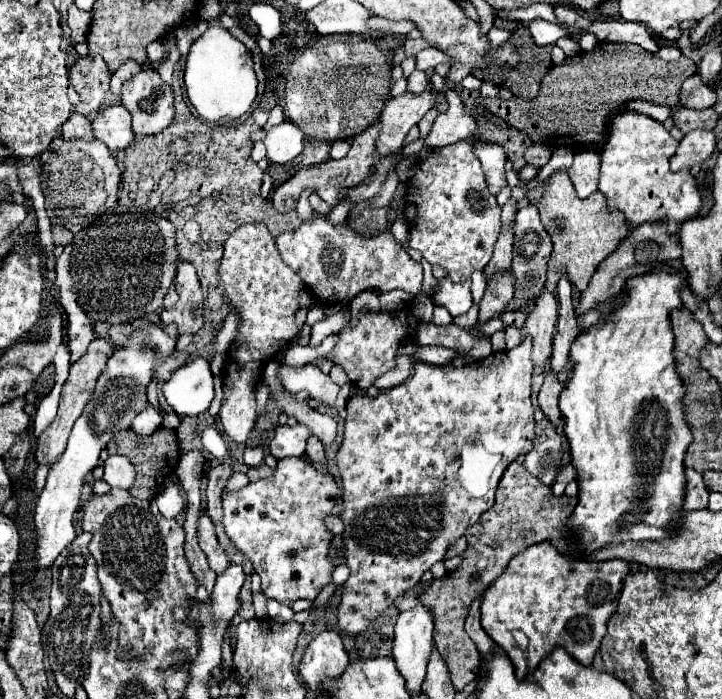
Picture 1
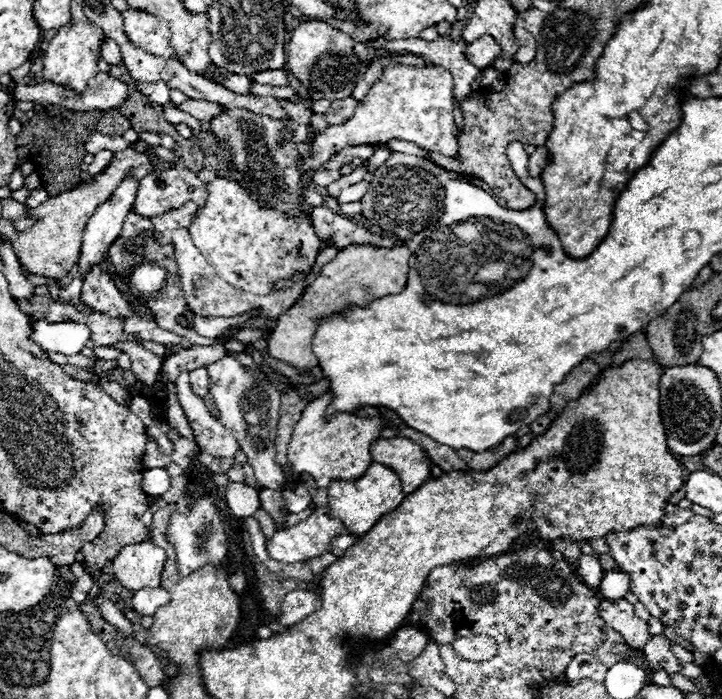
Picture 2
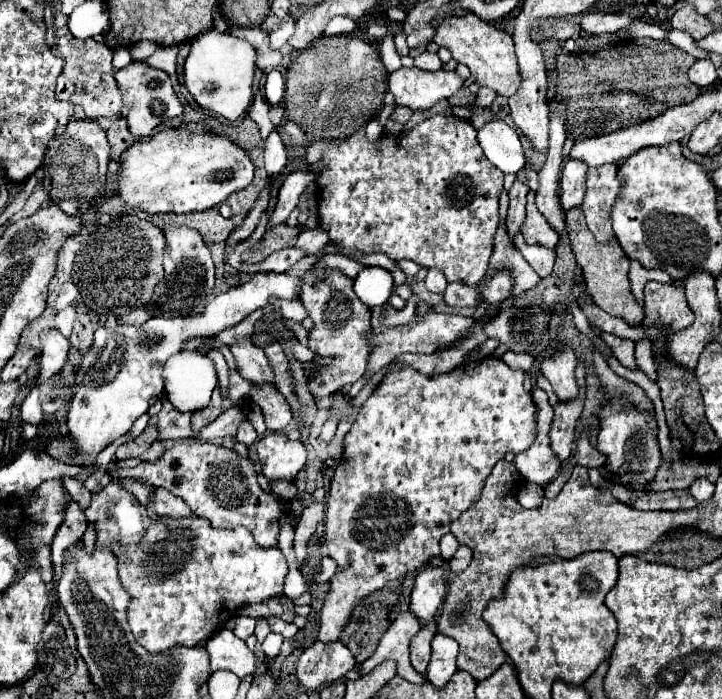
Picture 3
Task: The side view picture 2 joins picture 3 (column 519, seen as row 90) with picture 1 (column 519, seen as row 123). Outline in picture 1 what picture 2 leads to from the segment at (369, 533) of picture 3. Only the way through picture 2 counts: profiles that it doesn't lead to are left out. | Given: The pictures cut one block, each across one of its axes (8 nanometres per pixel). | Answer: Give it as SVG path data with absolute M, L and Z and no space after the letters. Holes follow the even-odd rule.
M524 340L514 350L494 352L462 368L416 362L414 374L400 386L382 390L376 398L350 398L344 440L336 452L342 482L340 502L344 506L338 516L344 522L342 538L346 546L346 566L350 568L338 604L338 628L344 634L360 634L394 604L398 596L414 588L422 574L444 558L464 530L492 508L498 480L508 464L532 450L536 432L530 404L534 370L530 348L532 342Z

